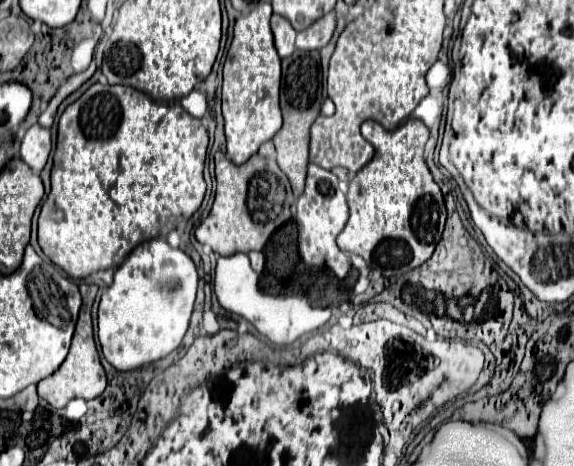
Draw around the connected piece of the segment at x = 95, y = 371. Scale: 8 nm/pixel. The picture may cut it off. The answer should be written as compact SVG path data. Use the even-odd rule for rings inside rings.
M84 291L82 311L80 311L80 317L78 317L78 323L76 323L76 331L74 331L72 337L70 355L68 355L66 363L62 363L62 367L54 375L50 375L50 377L46 377L38 383L38 395L56 409L62 409L74 397L96 399L106 389L106 373L104 373L104 367L100 365L100 357L98 357L94 335L92 335L90 307L94 303L94 293L96 291Z

